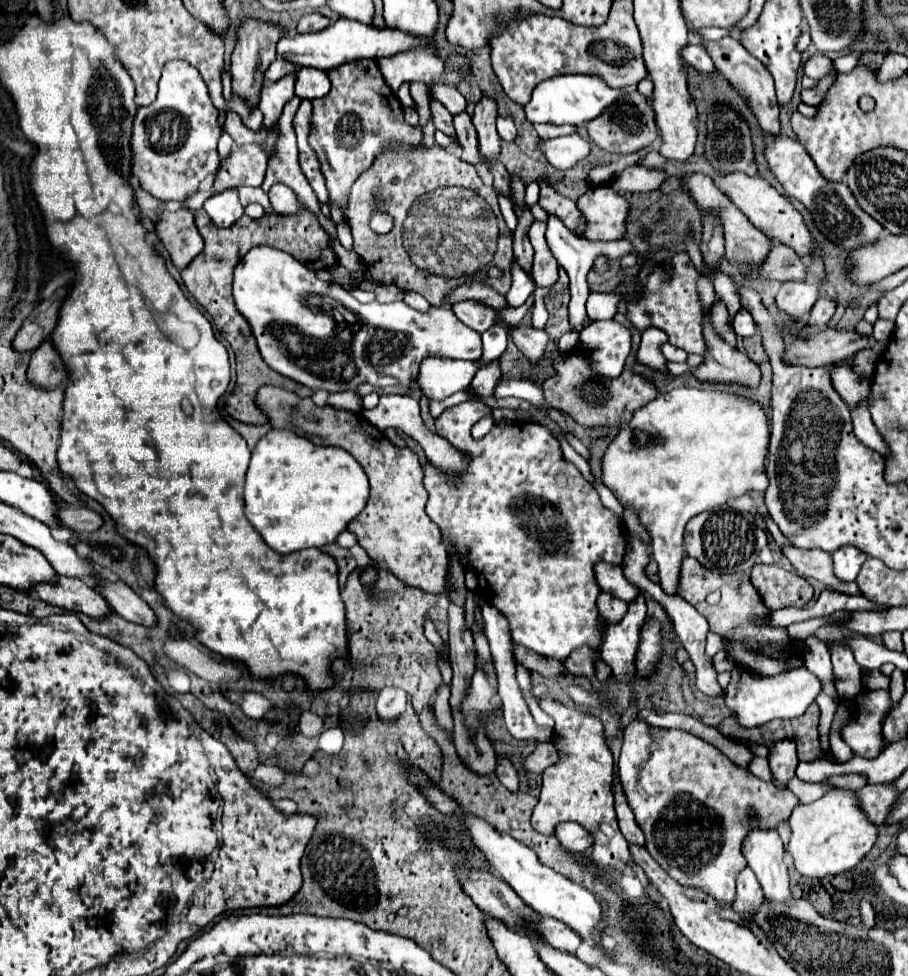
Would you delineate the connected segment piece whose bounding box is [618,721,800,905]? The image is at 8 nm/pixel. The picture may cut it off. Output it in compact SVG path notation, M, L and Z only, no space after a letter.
M632 723L626 727L626 735L624 735L624 745L622 745L622 753L620 753L620 761L618 761L618 769L620 769L620 781L622 781L622 791L626 795L626 801L636 817L638 827L644 831L646 837L646 849L648 853L656 859L656 863L680 885L684 887L696 887L700 891L704 891L706 895L712 895L712 899L716 899L718 903L726 903L730 905L734 901L736 895L736 875L746 867L746 861L740 853L740 845L744 841L744 837L748 835L748 831L752 827L764 827L764 831L768 829L778 829L792 813L794 807L800 805L800 799L790 793L790 791L776 791L776 787L772 783L766 783L762 779L758 779L756 775L752 775L750 771L744 771L744 767L736 767L736 763L732 763L728 757L724 757L716 747L708 745L706 741L686 733L686 731L670 731L670 729L656 729L656 727L648 727L646 723Z

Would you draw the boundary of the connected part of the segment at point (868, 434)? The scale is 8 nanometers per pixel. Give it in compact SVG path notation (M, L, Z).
M864 407L864 411L852 411L852 425L854 425L854 435L864 441L864 445L868 445L870 449L886 455L886 443L884 439L880 437L880 433L876 431L872 419L870 419L870 413L868 409Z

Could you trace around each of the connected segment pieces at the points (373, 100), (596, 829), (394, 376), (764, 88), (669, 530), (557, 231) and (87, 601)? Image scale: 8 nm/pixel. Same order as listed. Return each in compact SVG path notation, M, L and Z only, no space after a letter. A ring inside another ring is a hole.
M356 59L326 73L332 87L328 95L312 101L310 145L318 155L330 199L342 207L348 187L372 165L384 141L406 139L406 143L418 145L424 133L420 127L412 127L404 121L402 103L384 83L374 59Z
M544 697L540 707L556 721L554 743L558 751L558 763L542 771L542 787L538 805L532 813L532 827L538 832L552 835L560 821L580 823L592 835L592 847L582 853L584 861L602 871L616 871L618 867L632 861L632 853L616 821L612 793L614 757L604 741L602 723L590 713L584 713L580 707L568 707L550 697Z
M256 245L240 259L240 263L234 267L232 295L236 309L248 321L260 355L268 365L280 375L294 379L296 383L302 383L314 391L326 389L330 393L356 389L362 383L380 387L398 383L408 385L420 373L420 363L432 355L444 359L478 359L483 353L480 333L462 325L450 311L450 305L464 299L480 299L495 310L506 307L504 295L498 295L478 281L458 287L452 295L452 301L440 307L432 307L428 313L420 313L408 307L404 301L394 301L388 305L382 305L378 301L360 303L342 287L320 281L312 269L296 261L290 253L284 253L270 245ZM346 351L350 353L354 365L346 365Z
M698 35L696 43L702 45L702 47L708 51L708 55L712 57L716 69L724 75L724 79L738 91L738 95L746 101L746 105L748 105L748 107L752 109L752 113L758 117L762 131L772 133L772 135L780 133L780 121L778 121L778 111L780 111L780 107L778 107L778 103L776 103L774 79L772 79L772 75L768 73L768 69L766 69L756 57L752 57L752 55L750 55L736 39L732 39L732 37L722 37L720 41L706 41L706 39L702 39L702 37Z
M680 387L680 389L672 389L670 393L662 393L658 395L654 401L650 401L648 405L644 405L642 409L638 409L632 417L632 421L622 427L618 431L618 435L610 441L610 445L606 447L604 455L602 455L602 477L600 481L616 495L616 499L624 505L624 507L632 507L632 511L636 511L636 515L640 515L640 523L644 523L644 529L648 531L648 535L652 535L652 559L658 563L660 569L660 585L666 593L676 593L678 589L678 573L680 573L680 561L684 557L684 527L686 523L702 513L702 511L710 511L716 505L724 505L728 497L738 497L744 495L748 489L756 489L756 491L766 491L768 487L768 479L766 479L766 469L764 469L764 459L768 453L768 439L770 439L770 427L766 423L766 413L764 409L754 403L748 401L744 397L736 397L736 395L728 395L728 393L716 393L716 391L700 391L700 389L692 389L692 387Z
M548 215L546 227L548 227L546 229L548 247L552 249L554 257L558 259L558 263L566 269L566 273L570 277L570 295L572 295L572 299L570 299L570 305L568 305L568 319L570 319L572 331L582 333L582 329L586 327L586 319L588 319L584 305L586 305L586 299L590 295L590 289L588 289L588 283L586 283L586 275L592 269L592 263L598 257L598 253L600 255L610 255L610 257L616 255L616 259L620 259L624 255L638 255L638 251L634 249L634 245L632 245L630 239L620 239L620 241L610 241L610 243L590 243L590 241L582 241L556 215Z
M58 575L52 587L36 587L36 595L50 605L64 607L68 611L80 611L94 619L106 619L112 613L110 605L96 589L72 577Z

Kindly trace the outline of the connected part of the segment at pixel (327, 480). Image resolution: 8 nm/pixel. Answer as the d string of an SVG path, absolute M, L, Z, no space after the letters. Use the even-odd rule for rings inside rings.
M270 429L252 451L244 485L244 513L274 551L292 553L334 543L366 507L368 493L364 469L342 447L324 447L292 431Z

